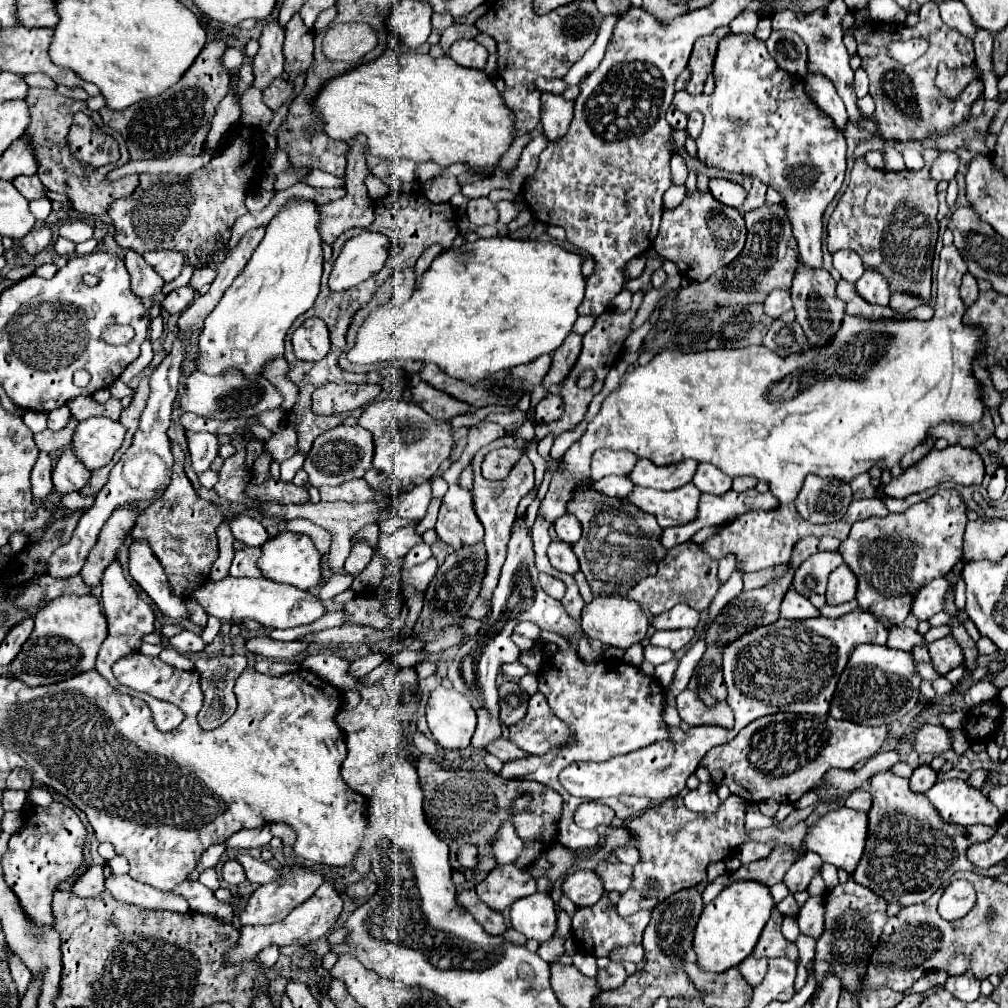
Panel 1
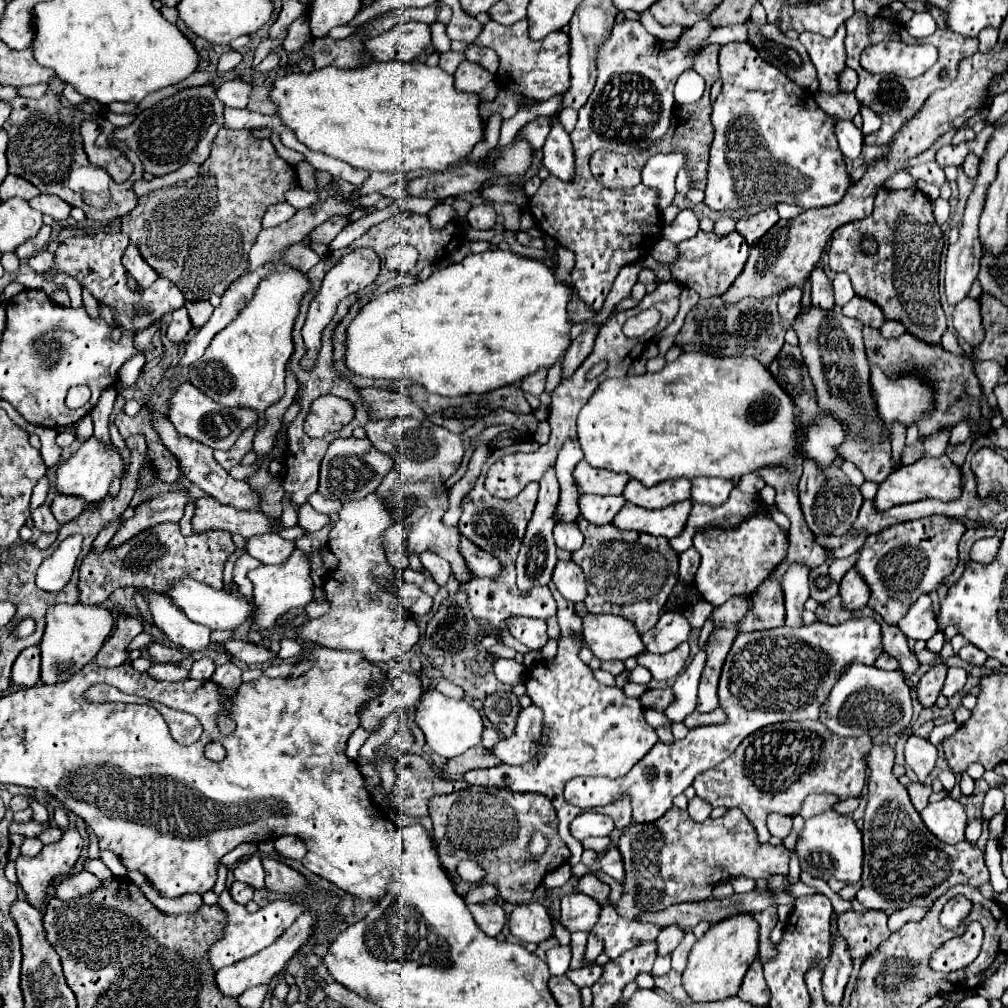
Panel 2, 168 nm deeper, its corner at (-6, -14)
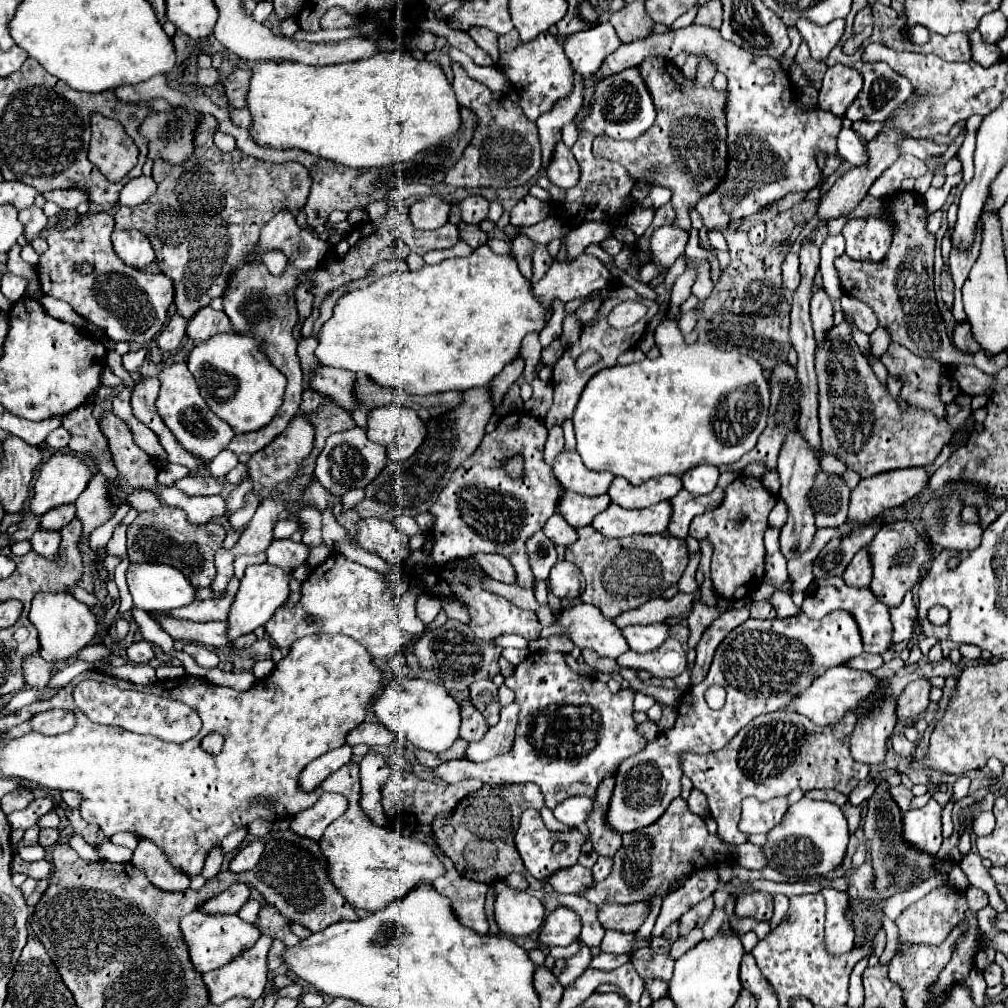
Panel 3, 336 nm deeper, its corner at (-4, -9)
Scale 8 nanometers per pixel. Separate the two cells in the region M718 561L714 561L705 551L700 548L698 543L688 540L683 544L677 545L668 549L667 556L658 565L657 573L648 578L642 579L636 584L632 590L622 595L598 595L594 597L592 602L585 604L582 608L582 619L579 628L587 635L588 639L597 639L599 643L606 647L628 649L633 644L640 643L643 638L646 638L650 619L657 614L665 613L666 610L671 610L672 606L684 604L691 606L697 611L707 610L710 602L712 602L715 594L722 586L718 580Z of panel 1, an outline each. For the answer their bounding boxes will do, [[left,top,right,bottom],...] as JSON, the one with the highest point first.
[[623,540,722,619],[579,595,650,650]]

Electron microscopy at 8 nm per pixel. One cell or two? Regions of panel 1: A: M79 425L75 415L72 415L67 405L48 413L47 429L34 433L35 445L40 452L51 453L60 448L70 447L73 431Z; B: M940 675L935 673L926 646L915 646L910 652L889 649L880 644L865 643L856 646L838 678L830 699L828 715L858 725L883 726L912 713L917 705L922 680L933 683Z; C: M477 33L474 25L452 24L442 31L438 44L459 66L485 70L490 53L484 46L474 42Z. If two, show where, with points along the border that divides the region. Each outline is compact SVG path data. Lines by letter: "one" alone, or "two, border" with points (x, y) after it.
A: two, border (71, 414), (67, 423), (62, 428), (58, 430), (47, 429)
B: two, border (910, 652), (913, 670), (922, 679)
C: two, border (472, 40), (469, 38), (456, 40), (448, 48), (447, 53)

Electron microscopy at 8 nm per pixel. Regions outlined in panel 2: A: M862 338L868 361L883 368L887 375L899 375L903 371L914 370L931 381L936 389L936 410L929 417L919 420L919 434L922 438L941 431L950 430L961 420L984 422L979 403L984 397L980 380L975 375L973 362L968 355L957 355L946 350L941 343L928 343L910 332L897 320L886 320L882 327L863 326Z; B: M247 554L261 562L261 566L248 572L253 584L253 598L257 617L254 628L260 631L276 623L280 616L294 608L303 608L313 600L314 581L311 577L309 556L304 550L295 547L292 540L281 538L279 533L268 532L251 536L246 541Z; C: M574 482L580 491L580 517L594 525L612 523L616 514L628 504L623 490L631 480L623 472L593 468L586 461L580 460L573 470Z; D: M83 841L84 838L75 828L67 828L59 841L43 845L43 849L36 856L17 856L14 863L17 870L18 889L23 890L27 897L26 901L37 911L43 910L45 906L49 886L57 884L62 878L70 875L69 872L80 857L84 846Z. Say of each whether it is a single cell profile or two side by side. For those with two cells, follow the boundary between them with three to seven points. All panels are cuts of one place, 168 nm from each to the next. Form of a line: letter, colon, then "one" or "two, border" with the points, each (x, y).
A: two, border (878, 329), (881, 334), (888, 338), (905, 332)
B: two, border (295, 547), (281, 563), (262, 565)
C: two, border (581, 494), (601, 495), (621, 495)
D: one

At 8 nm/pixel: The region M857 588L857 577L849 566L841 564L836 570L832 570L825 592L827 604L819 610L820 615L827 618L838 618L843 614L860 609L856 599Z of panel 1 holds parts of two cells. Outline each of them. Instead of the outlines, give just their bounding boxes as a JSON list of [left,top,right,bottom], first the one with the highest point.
[[825,564,858,606],[819,599,860,618]]

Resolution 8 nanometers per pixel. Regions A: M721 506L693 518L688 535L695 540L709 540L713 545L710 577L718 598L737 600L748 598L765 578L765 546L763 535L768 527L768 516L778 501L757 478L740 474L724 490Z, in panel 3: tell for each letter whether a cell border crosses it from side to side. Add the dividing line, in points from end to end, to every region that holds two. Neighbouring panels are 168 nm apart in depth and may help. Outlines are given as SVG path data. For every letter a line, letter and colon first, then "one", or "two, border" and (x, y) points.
A: one

